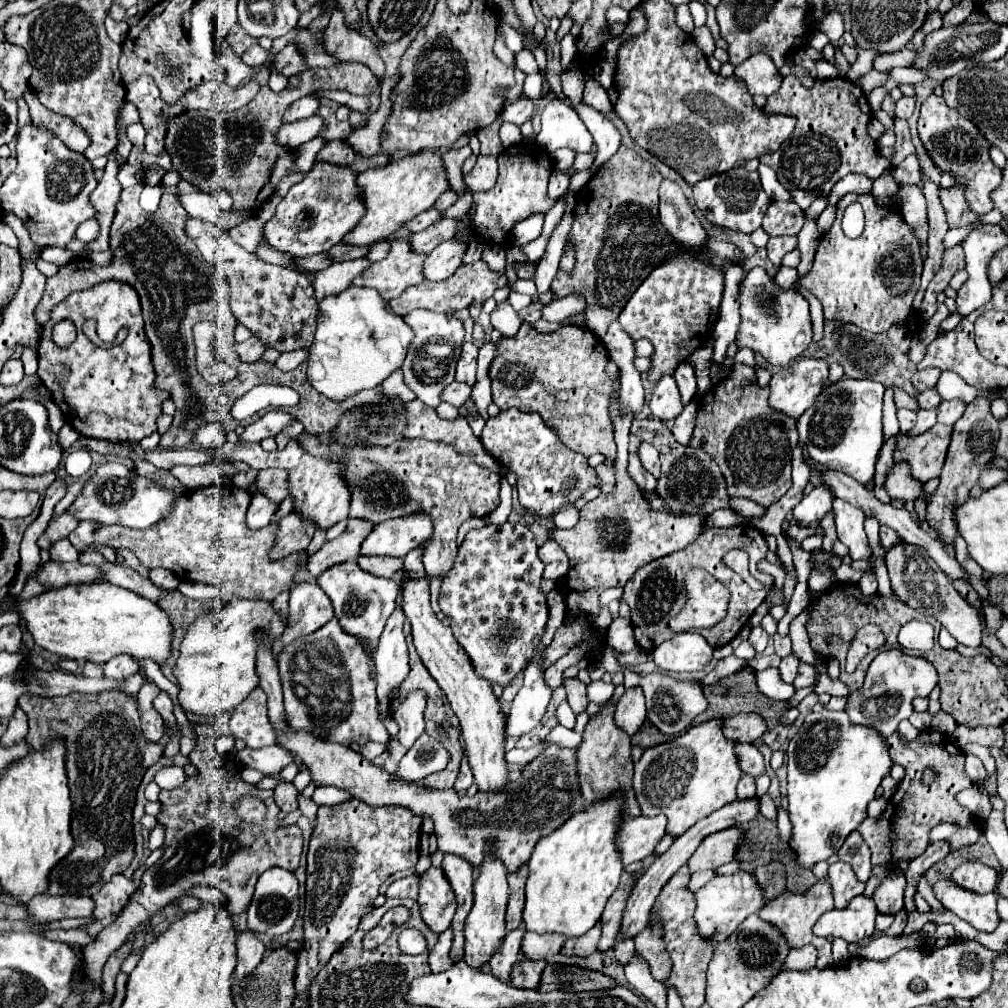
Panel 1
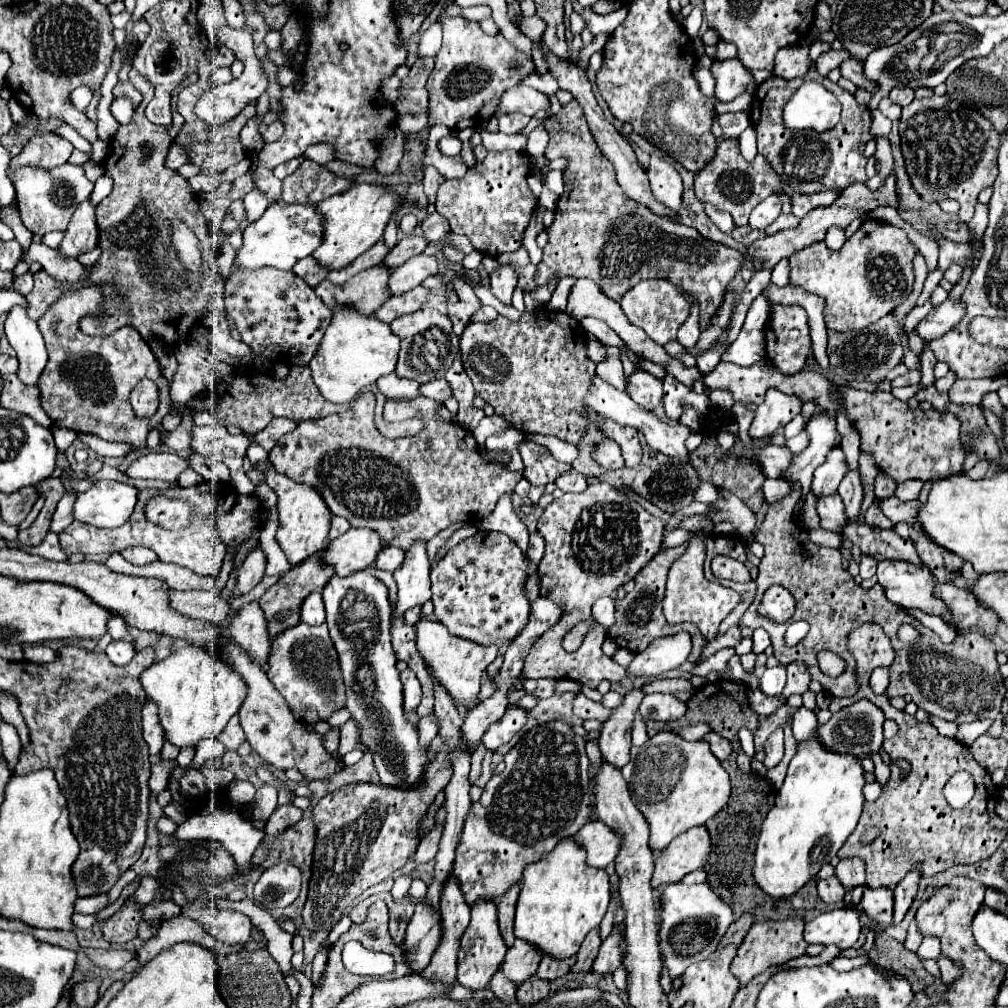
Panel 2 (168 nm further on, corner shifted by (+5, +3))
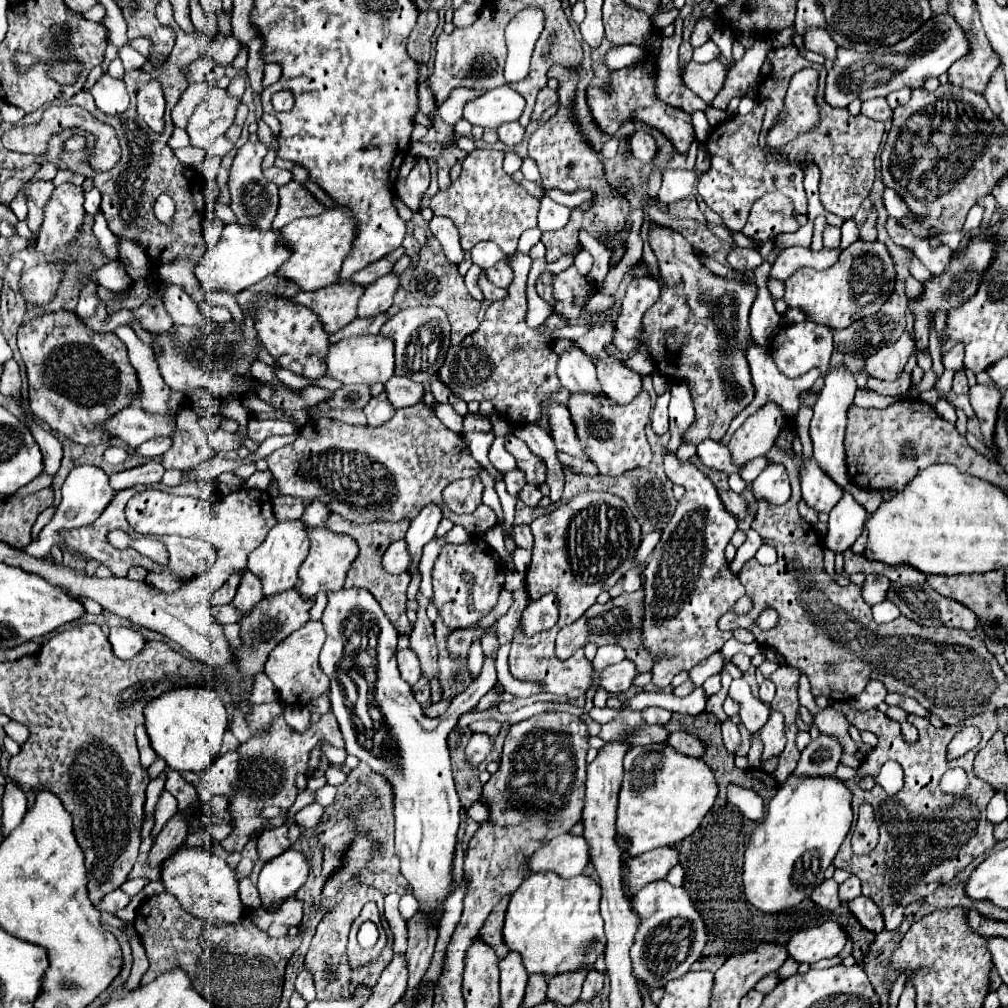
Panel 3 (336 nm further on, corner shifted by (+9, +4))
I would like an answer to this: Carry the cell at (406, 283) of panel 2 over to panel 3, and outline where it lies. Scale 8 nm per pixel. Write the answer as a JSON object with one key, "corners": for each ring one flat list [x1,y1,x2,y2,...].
{"corners":[[387,273,375,283,365,287,365,293,359,301,359,317,373,317,375,313,387,311,393,305,393,295,401,285,399,273]]}

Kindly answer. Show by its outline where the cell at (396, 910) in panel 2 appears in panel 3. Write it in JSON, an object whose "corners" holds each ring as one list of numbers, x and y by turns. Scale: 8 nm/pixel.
{"corners":[[355,885,329,913,325,913,325,917,321,919,321,923,317,925,317,933,311,941,311,947,309,947,309,953,305,955,305,969,309,969,313,973,313,979,315,979,315,987,317,987,317,999,321,1001,331,1001,331,999,339,999,339,997,349,997,355,989,355,985,359,981,367,981,367,985,375,985,381,971,387,967,387,963,391,961,393,957,393,937,389,938,386,947,381,953,381,957,363,967,363,969,357,969,357,971,351,971,349,965,347,965,347,935,349,935,349,927,351,923,355,921,355,917,361,913,363,905,367,901,375,901,377,905,383,907,383,893,379,893,377,889,373,887,365,887,365,885]]}

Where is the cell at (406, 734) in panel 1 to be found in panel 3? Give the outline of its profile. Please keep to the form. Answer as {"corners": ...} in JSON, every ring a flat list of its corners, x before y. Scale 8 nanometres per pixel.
{"corners":[[403,649,397,653,397,665,401,671,401,677,413,687,421,679,421,669,419,669,419,659,411,649]]}

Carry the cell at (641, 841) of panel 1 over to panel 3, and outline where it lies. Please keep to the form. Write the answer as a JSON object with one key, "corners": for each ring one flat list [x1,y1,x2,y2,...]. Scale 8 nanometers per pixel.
{"corners":[[563,833,543,845,529,861,529,871,555,871,569,879,579,875,591,863,589,843,583,835]]}

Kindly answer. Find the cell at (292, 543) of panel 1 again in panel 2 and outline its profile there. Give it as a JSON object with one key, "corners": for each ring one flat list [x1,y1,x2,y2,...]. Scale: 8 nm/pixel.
{"corners":[[257,548,245,558,241,568,237,570,235,590,233,590,231,598,251,592,259,584,259,580,263,578,263,572,265,572,265,554,263,554,261,548]]}

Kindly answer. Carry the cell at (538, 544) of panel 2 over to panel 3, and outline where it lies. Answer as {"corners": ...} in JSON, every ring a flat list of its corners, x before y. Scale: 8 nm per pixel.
{"corners":[[517,525,513,535,515,535,517,547,521,547,521,549,531,549,533,547,533,533,527,525]]}

